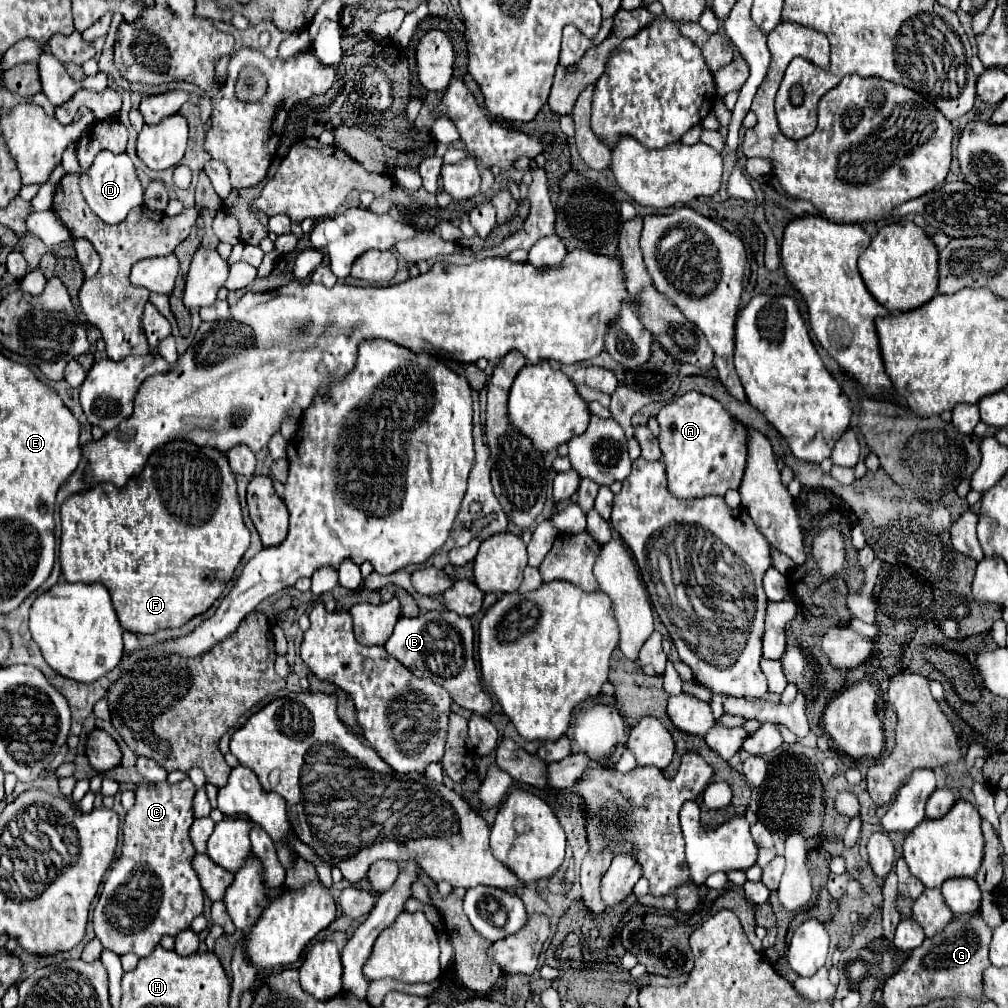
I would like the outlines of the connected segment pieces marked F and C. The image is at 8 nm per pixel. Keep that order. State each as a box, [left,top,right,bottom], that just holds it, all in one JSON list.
[[60,442,250,634],[92,778,204,956]]

